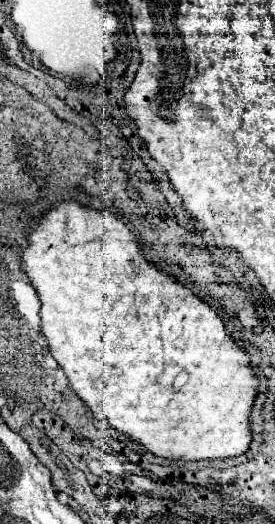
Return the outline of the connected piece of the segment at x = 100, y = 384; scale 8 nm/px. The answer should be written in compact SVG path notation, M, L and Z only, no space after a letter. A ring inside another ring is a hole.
M60 203L52 211L48 211L38 225L30 227L30 245L24 249L24 271L28 273L42 301L40 309L42 333L50 343L50 353L64 369L74 393L94 411L98 419L108 421L112 427L126 433L130 439L142 443L148 451L162 457L174 457L182 461L202 461L202 459L234 457L248 451L248 445L252 441L248 415L252 409L252 399L256 397L258 391L258 381L254 377L254 371L250 369L248 353L244 353L240 347L234 345L234 341L228 337L224 329L222 319L212 307L208 307L200 297L196 297L186 285L178 283L178 279L148 263L148 259L140 251L136 235L128 229L126 223L122 223L110 211L86 209L80 207L78 203Z

